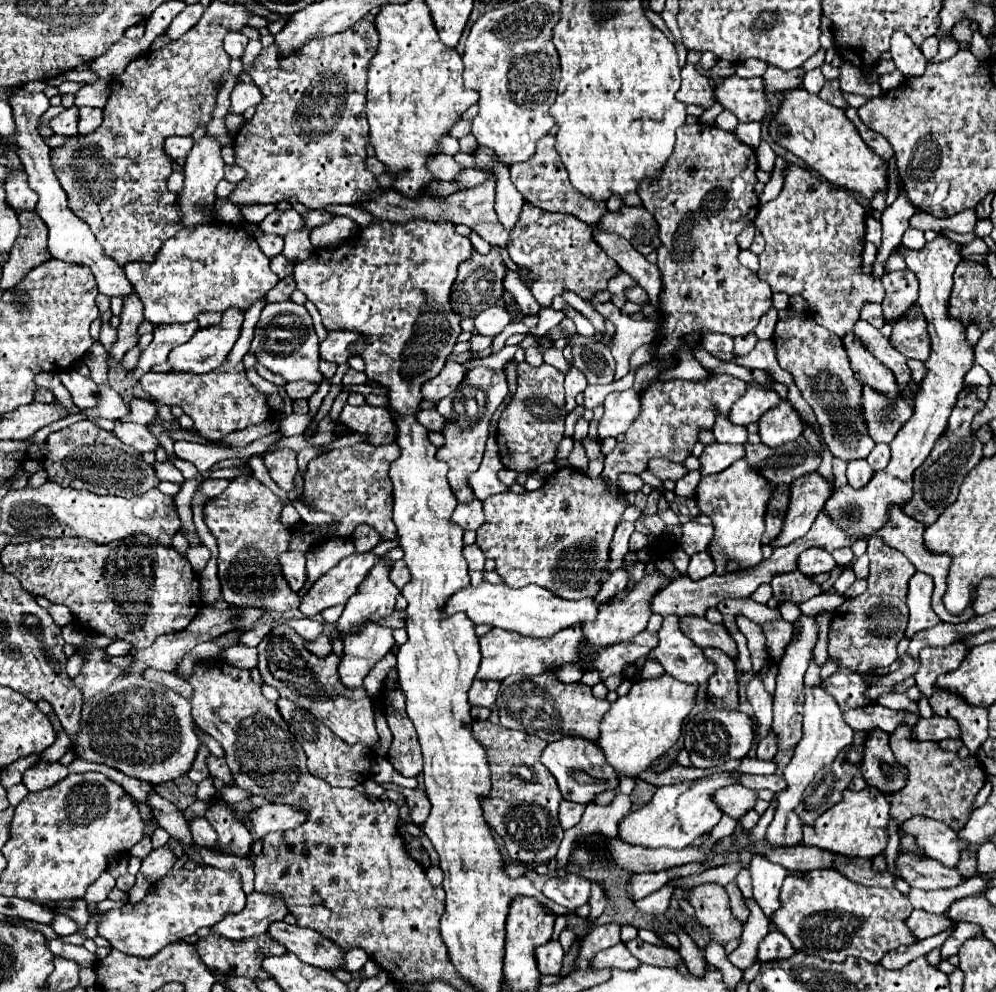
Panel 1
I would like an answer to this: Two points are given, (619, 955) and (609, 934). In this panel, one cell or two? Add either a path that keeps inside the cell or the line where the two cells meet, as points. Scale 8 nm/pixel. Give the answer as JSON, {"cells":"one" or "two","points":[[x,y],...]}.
{"cells":"two","points":[[590,967],[589,962],[592,961],[597,952],[609,949],[611,946],[622,941]]}

